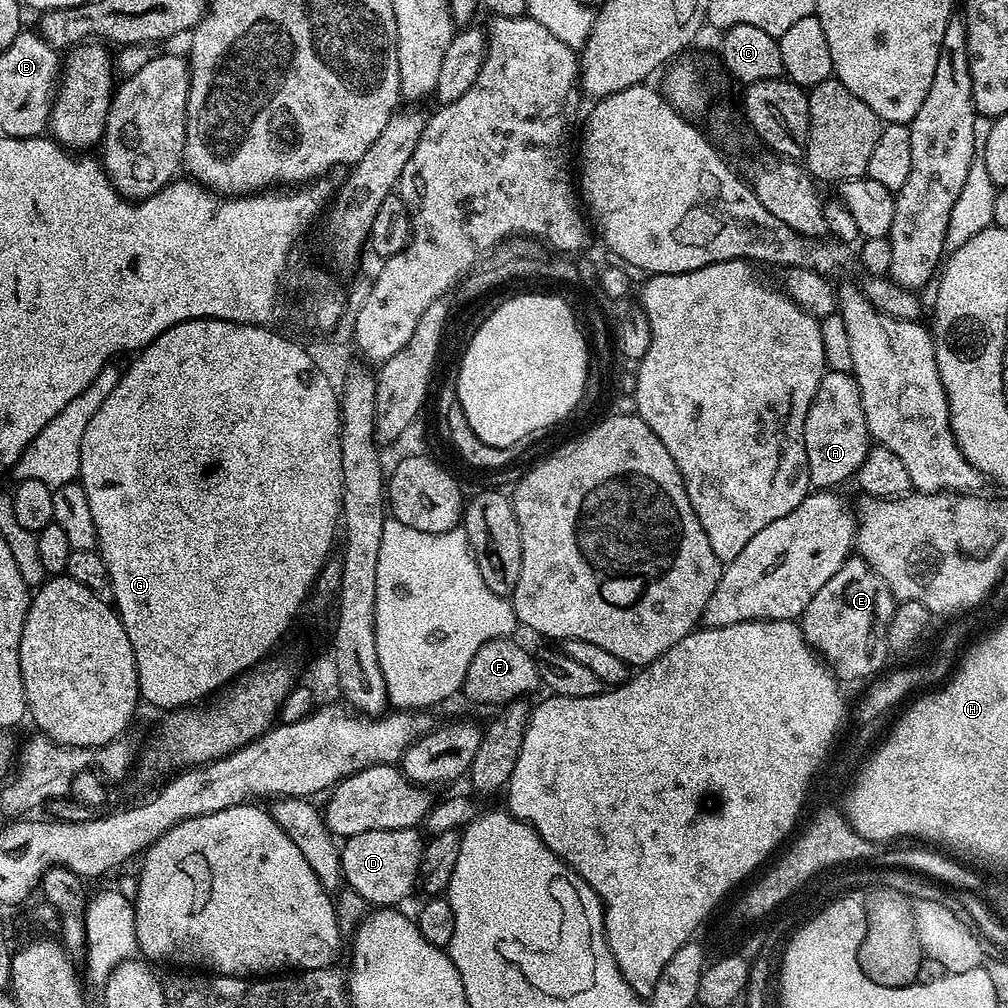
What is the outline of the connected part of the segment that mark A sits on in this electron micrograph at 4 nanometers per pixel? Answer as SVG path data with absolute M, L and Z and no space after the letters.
M825 371L822 382L810 402L804 427L804 445L808 463L808 482L816 490L836 490L855 477L858 466L866 458L870 437L866 414L862 410L862 394L851 372Z

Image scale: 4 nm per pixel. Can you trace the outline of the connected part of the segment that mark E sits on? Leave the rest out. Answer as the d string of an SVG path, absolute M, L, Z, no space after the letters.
M850 558L810 598L810 606L806 606L798 621L800 632L841 681L872 678L890 657L888 627L897 603L886 582L865 560Z

